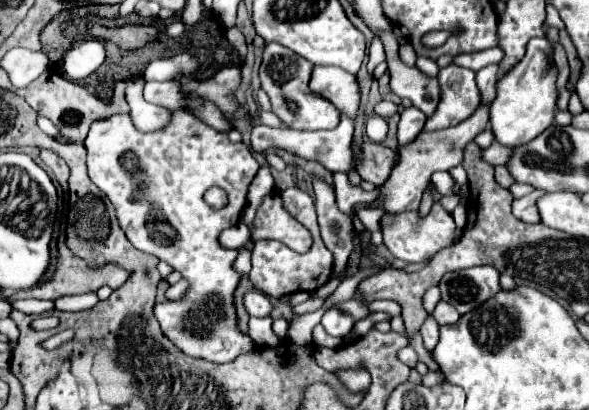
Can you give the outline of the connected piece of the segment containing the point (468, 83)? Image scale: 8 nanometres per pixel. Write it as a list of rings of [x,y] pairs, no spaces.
[[[449,65],[441,69],[441,101],[423,127],[423,131],[447,129],[467,119],[479,107],[479,89],[475,71]]]

